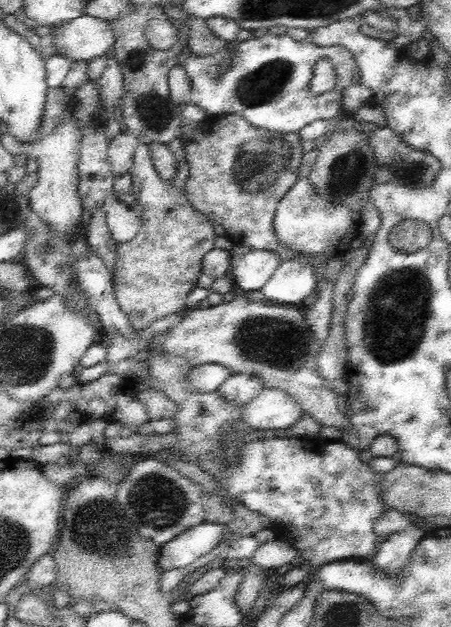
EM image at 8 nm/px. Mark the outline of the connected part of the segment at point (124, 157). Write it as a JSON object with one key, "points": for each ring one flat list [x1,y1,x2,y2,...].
{"points":[[124,129,117,137,111,139,108,146,108,161,115,177,130,173,134,161,133,153,138,143,138,140]]}

